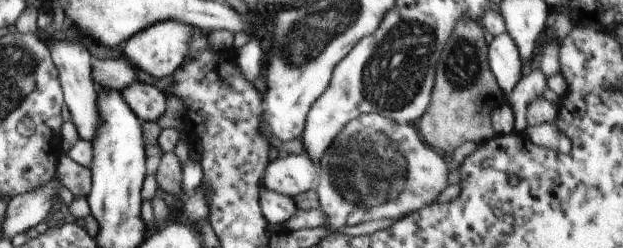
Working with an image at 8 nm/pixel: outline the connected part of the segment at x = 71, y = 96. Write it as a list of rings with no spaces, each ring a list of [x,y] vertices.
[[[51,38],[49,40],[51,40],[49,55],[51,55],[51,61],[57,67],[64,103],[71,112],[71,122],[77,129],[78,137],[91,142],[93,137],[97,137],[97,129],[99,129],[99,123],[101,123],[101,117],[97,115],[99,113],[97,111],[97,85],[94,84],[91,74],[93,57],[87,48],[80,43],[73,43],[73,41],[67,41],[67,39],[55,40]]]

